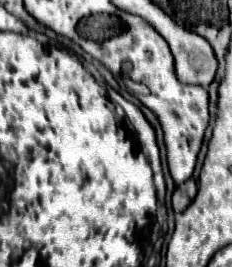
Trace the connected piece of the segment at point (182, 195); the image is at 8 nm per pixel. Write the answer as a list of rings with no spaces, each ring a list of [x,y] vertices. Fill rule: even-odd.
[[[186,180],[186,184],[178,184],[172,192],[172,210],[176,214],[180,214],[186,206],[188,206],[188,198],[196,196],[196,182],[194,180]]]

